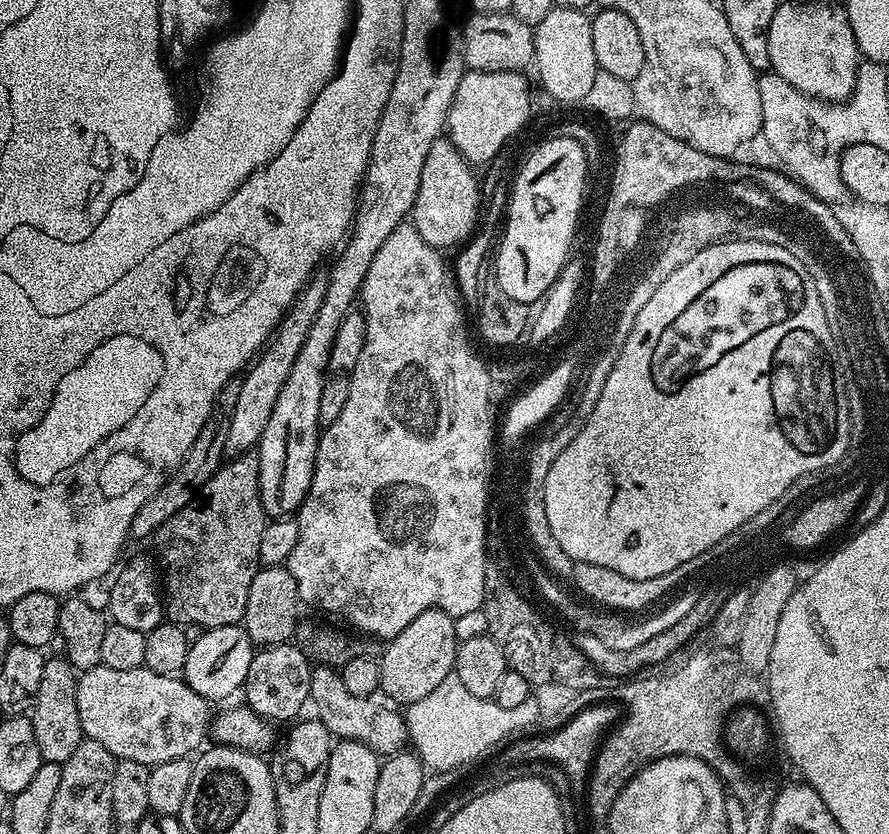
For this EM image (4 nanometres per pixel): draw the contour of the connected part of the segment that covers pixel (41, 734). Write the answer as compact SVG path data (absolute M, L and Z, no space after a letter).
M49 655L44 661L42 683L32 703L30 719L34 726L34 738L38 741L40 759L46 764L64 764L85 740L82 722L78 722L78 673L63 655Z

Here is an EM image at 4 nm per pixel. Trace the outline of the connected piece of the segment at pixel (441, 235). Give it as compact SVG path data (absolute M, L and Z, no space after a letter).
M441 138L432 143L426 154L426 163L422 165L422 182L418 182L418 198L410 217L418 234L422 234L422 242L438 250L455 249L477 231L482 216L482 184L472 172L475 172L473 165L469 164L451 140Z

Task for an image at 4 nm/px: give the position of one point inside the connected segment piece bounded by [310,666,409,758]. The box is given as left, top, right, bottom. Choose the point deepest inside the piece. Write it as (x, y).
(348, 717)

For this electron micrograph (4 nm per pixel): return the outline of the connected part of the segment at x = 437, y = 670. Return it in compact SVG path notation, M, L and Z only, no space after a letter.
M431 608L418 614L418 618L414 618L414 622L406 626L406 630L402 630L402 634L387 641L379 657L380 692L388 695L389 701L397 700L401 706L426 698L426 694L430 694L430 690L434 690L438 682L453 675L457 643L456 622L453 617L446 615L440 608Z

